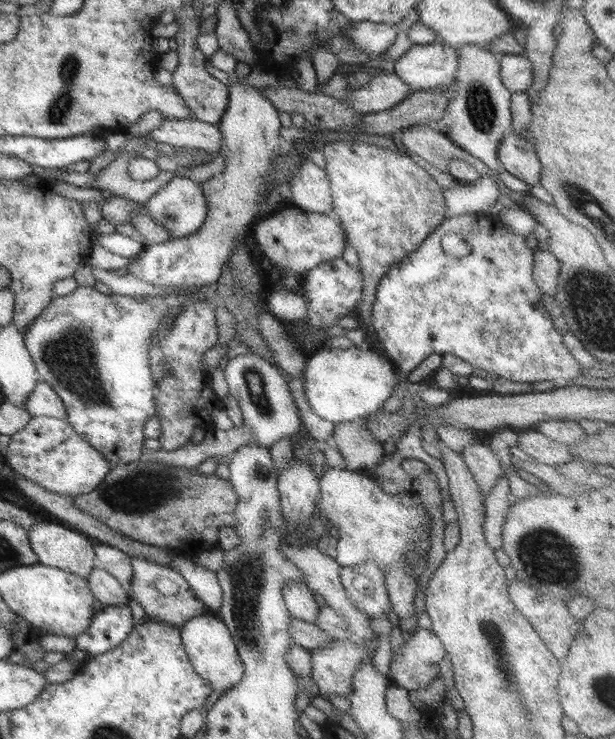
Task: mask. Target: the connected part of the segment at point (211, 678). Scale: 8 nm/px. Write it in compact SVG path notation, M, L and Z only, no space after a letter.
M207 613L196 616L184 622L180 629L182 642L191 665L195 668L196 674L201 676L206 684L209 684L212 688L208 702L200 709L202 716L206 718L208 710L224 696L224 693L232 690L234 685L242 678L244 667L239 659L230 631L217 615Z

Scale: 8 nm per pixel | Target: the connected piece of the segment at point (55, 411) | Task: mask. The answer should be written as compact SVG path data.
M39 380L29 395L25 408L32 417L48 416L66 420L67 412L60 397L52 390L52 386Z

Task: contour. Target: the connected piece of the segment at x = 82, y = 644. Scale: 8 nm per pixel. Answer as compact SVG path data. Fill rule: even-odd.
M129 605L107 606L93 617L92 624L75 638L78 650L99 655L120 646L135 627Z

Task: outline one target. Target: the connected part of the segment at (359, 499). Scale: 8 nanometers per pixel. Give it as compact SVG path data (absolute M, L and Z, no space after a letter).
M328 467L319 480L320 497L317 500L317 508L323 512L331 524L338 529L340 539L337 540L336 562L342 567L352 567L367 560L375 560L377 567L384 573L402 565L404 562L413 562L413 568L420 572L427 569L428 553L419 555L419 542L427 538L425 526L425 514L417 505L416 494L412 490L408 494L386 494L381 484L367 476L366 473L349 471L338 467Z

